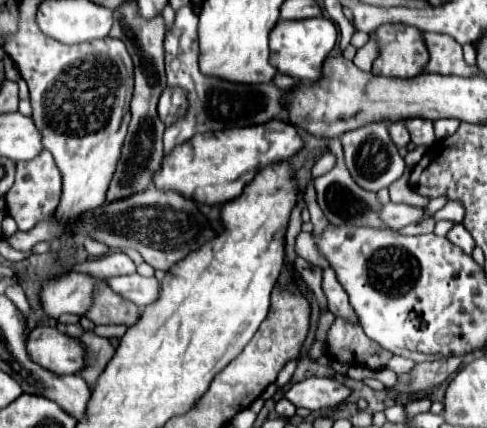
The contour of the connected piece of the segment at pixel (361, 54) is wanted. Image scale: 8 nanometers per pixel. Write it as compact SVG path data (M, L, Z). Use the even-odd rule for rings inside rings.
M370 37L370 41L362 47L362 49L358 49L356 51L356 57L354 57L354 65L358 67L358 69L362 69L362 71L370 71L370 67L372 67L372 61L376 59L376 43L374 43L374 39Z

